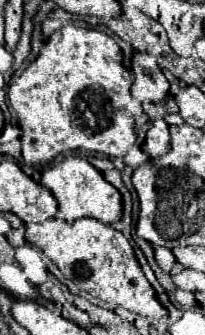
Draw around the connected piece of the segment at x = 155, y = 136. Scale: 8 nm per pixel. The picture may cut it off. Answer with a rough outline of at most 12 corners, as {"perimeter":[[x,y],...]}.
{"perimeter":[[163,117],[149,123],[145,147],[151,159],[169,149],[169,127]]}

